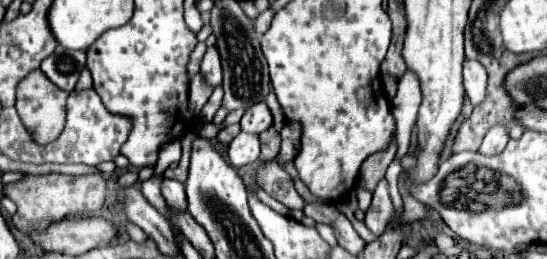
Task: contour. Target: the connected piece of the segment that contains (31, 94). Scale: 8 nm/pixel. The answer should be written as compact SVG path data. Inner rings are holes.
M33 71L29 79L21 81L17 87L17 111L25 127L33 131L33 139L45 145L61 133L65 125L67 91L57 89L41 71Z

